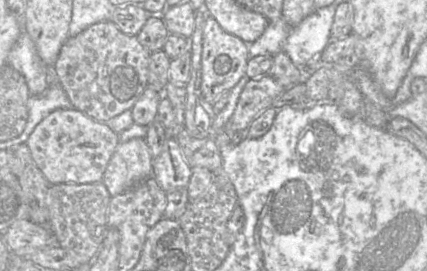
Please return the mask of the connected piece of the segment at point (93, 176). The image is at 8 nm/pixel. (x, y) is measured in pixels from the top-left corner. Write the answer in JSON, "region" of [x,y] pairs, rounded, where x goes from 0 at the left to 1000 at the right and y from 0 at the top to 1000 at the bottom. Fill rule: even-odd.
{"region":[[[133,402],[80,476],[61,531],[77,594],[117,683],[239,672],[246,624],[279,531],[276,491],[173,402]]]}

